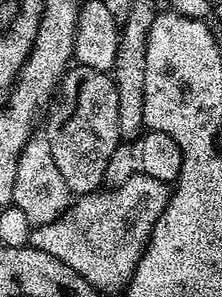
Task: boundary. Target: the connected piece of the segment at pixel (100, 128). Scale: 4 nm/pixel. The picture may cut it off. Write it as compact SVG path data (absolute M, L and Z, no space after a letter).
M76 66L67 73L67 83L76 84L76 105L68 116L68 121L60 128L56 137L51 137L52 157L62 174L69 191L74 194L95 192L105 183L107 167L114 152L121 147L122 141L118 130L118 90L115 79L108 72L99 72L93 68Z

